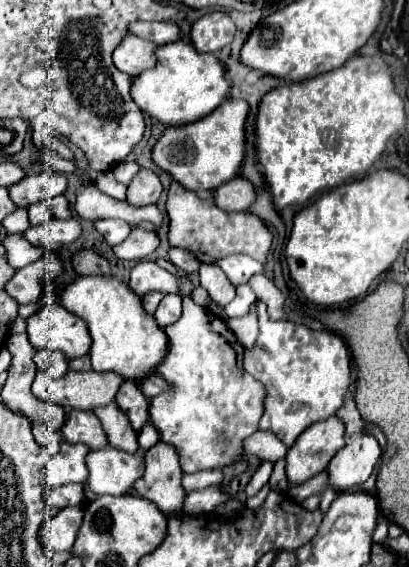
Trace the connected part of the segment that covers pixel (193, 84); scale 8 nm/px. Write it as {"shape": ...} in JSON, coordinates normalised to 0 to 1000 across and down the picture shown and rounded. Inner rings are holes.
{"shape":[[[438,71],[384,85],[384,116],[325,141],[320,166],[335,187],[394,219],[457,222],[516,201],[560,169],[560,141],[526,95],[482,95],[472,78]]]}

